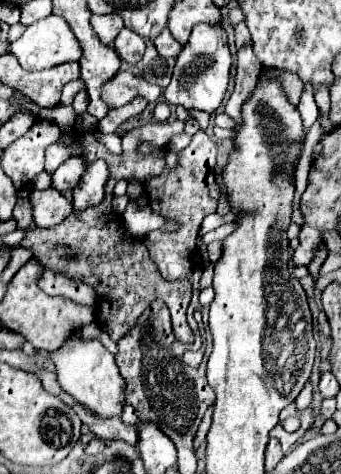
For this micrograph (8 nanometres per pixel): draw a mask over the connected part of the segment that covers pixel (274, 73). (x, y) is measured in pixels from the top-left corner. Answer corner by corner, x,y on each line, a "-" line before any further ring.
266,68
264,72
266,72
266,76
268,76
268,78
278,78
278,80
280,80
280,86
282,86
282,90
284,90
286,98
288,98
288,102
290,102
290,104
294,104
294,106
298,106
300,96
302,96
302,80
300,80
296,74
288,72
288,70

